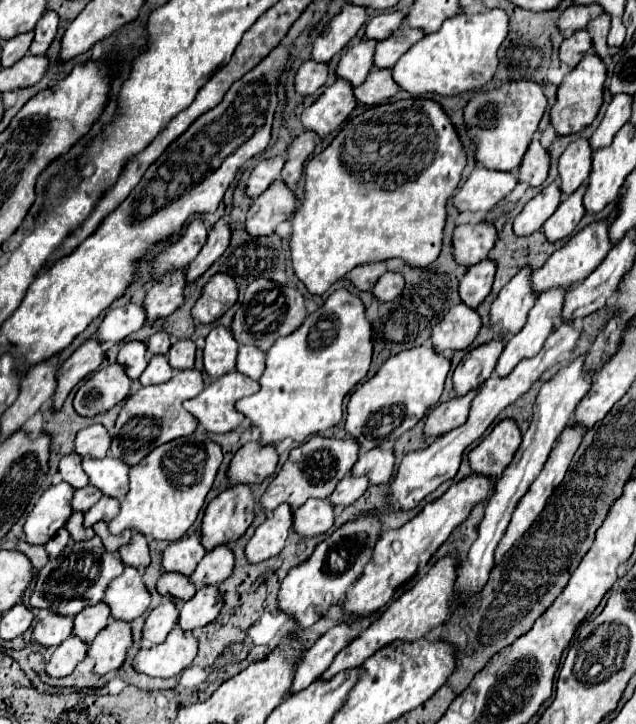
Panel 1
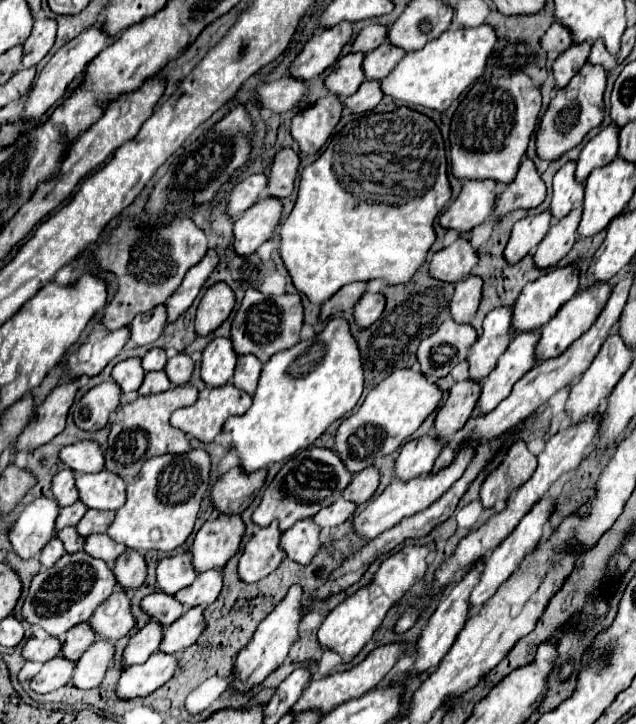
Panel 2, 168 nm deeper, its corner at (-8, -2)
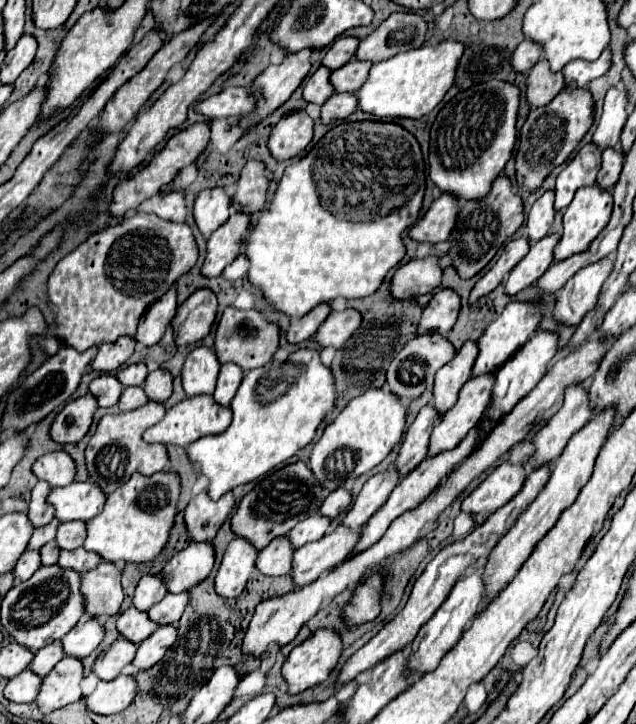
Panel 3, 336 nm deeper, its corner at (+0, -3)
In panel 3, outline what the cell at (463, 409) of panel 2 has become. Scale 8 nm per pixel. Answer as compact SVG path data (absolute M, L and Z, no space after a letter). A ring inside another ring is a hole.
M425 405L413 425L407 429L405 439L399 449L397 457L397 469L401 475L407 475L411 469L415 469L425 457L427 457L427 445L431 439L431 429L441 421L439 411L435 405Z

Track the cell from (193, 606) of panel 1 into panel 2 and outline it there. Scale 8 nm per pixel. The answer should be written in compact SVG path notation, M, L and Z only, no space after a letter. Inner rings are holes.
M191 608L163 630L159 650L167 654L183 652L199 638L199 632L203 632L203 608Z

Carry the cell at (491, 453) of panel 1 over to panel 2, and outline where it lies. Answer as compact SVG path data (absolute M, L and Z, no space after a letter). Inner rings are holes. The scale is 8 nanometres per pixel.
M515 442L505 460L497 470L493 470L481 486L479 500L483 508L493 508L499 502L505 502L527 478L535 472L537 458L527 450L525 442Z

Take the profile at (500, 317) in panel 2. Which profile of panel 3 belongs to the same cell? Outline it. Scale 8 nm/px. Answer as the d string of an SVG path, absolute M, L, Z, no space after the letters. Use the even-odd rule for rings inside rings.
M467 341L457 351L457 355L449 363L445 363L439 373L435 373L433 403L441 415L451 409L451 405L455 405L455 401L459 399L459 389L471 377L471 365L475 365L477 355L477 341Z

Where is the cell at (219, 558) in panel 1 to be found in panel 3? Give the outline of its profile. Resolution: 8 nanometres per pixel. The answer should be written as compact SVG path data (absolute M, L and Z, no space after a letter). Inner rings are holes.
M183 591L183 593L167 593L163 597L163 601L155 603L149 609L149 617L153 621L157 621L159 625L177 623L179 617L183 615L183 609L187 607L187 597L191 597L189 591Z

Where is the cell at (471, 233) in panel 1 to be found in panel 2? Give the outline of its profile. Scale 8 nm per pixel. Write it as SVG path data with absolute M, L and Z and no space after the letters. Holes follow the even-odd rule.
M459 238L433 256L429 262L429 276L441 282L459 282L469 276L475 264L477 252L471 248L469 240Z

